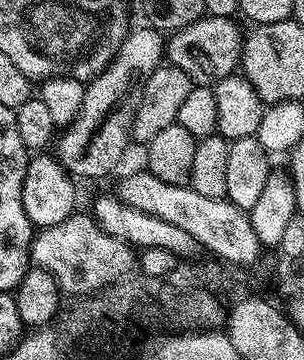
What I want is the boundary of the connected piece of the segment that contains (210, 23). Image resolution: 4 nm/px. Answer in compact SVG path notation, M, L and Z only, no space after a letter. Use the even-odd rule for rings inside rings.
M201 17L196 23L192 23L183 29L177 29L169 34L164 45L164 57L169 64L180 67L184 75L192 78L195 85L213 86L215 81L231 76L239 68L242 59L242 43L244 40L243 30L238 30L239 22L232 17Z

